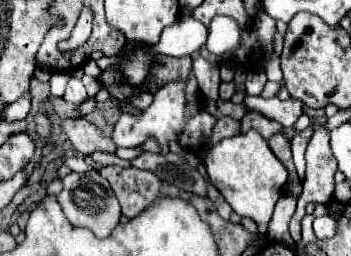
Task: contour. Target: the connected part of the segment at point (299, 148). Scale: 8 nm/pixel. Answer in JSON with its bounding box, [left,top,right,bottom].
[291,126,313,182]

